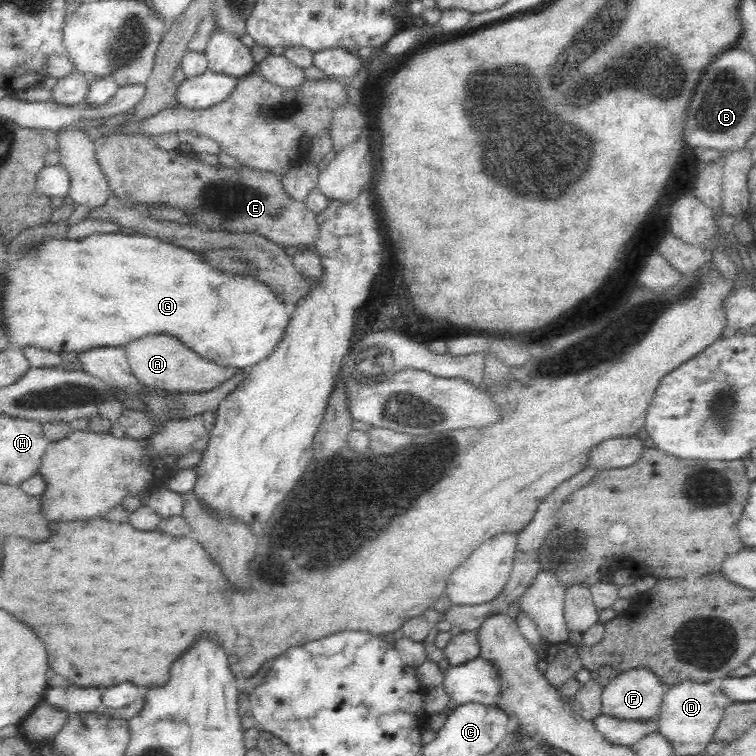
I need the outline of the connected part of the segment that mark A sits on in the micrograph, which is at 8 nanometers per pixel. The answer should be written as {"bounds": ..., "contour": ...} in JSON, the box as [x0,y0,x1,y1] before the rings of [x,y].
{"bounds":[123,334,242,393],"contour":[[[148,334],[123,347],[132,373],[151,389],[203,393],[218,388],[242,371],[234,366],[222,366],[214,360],[202,357],[192,347],[172,334]]]}

